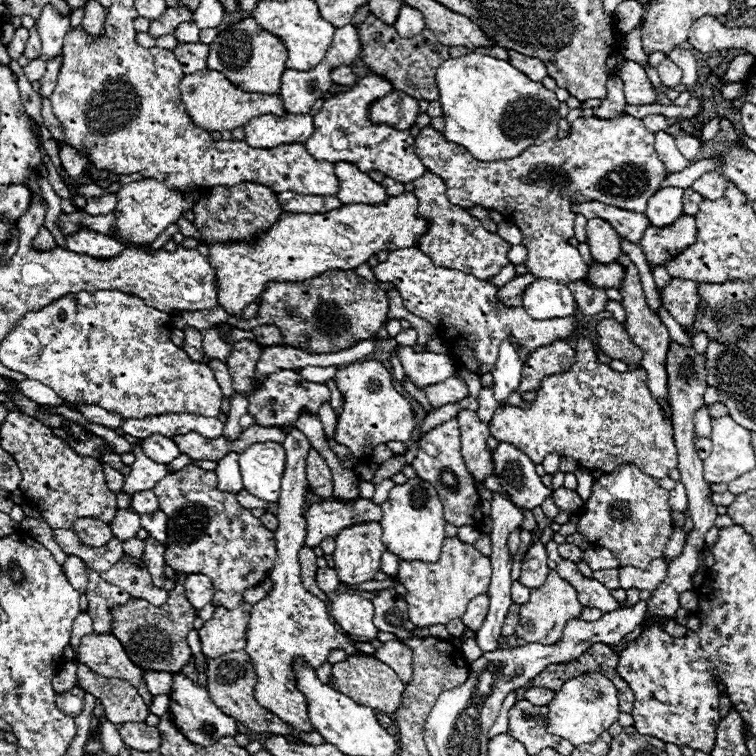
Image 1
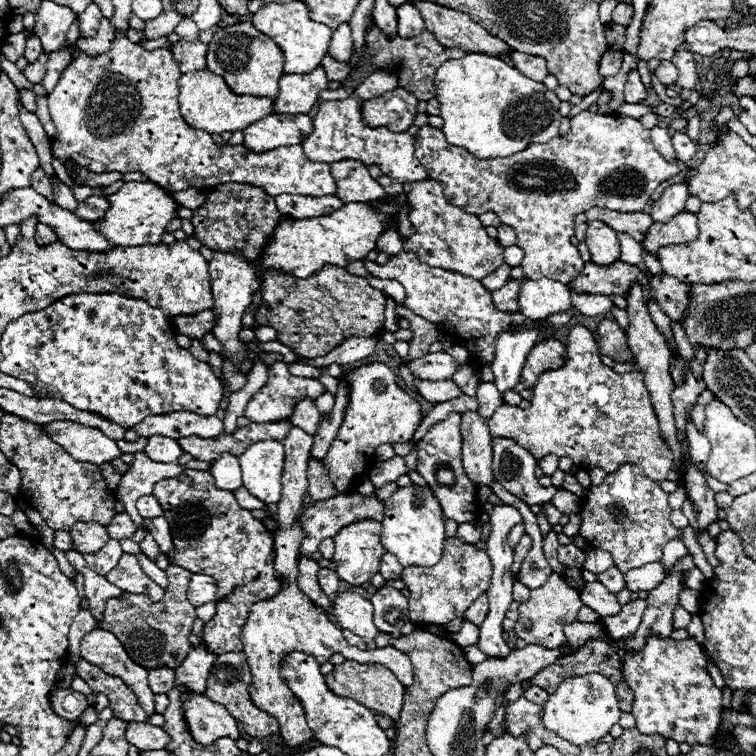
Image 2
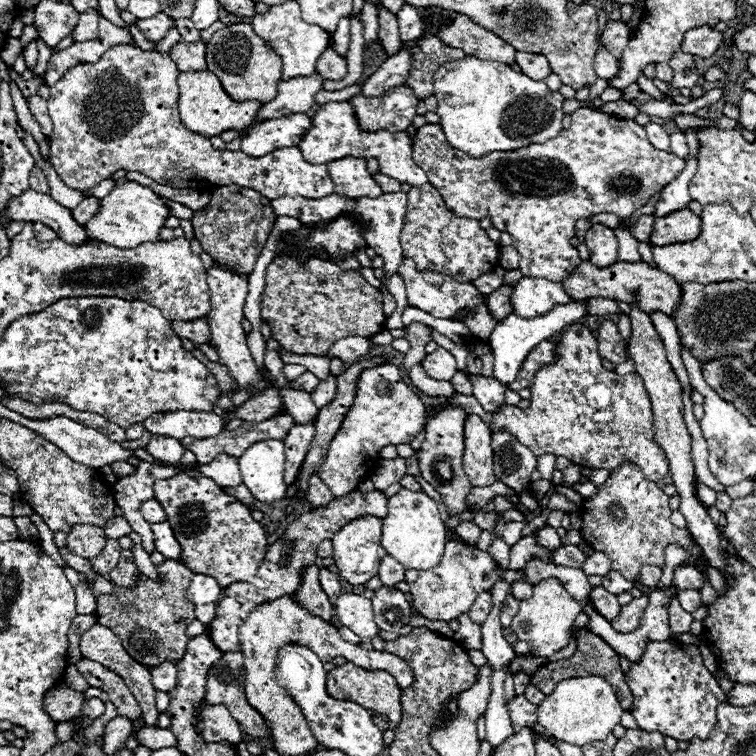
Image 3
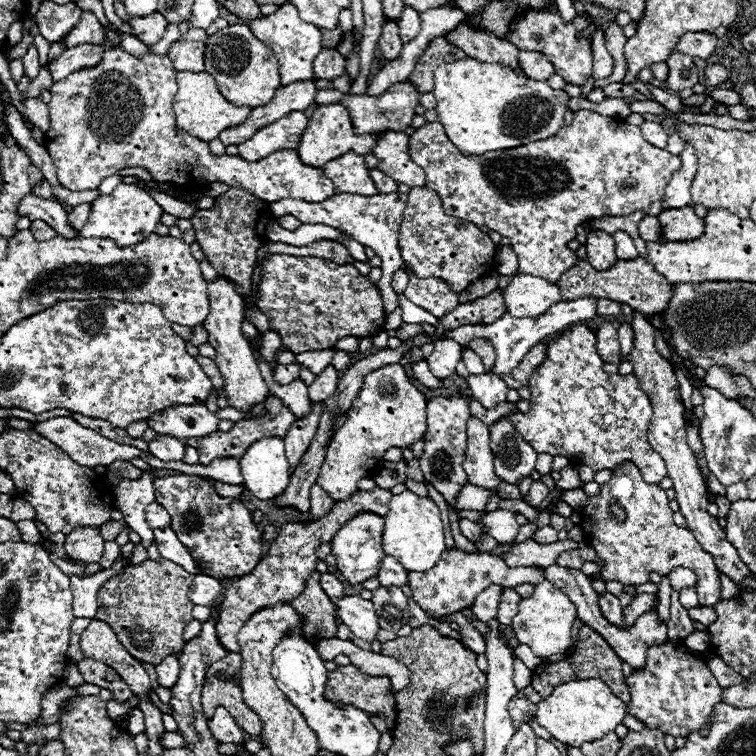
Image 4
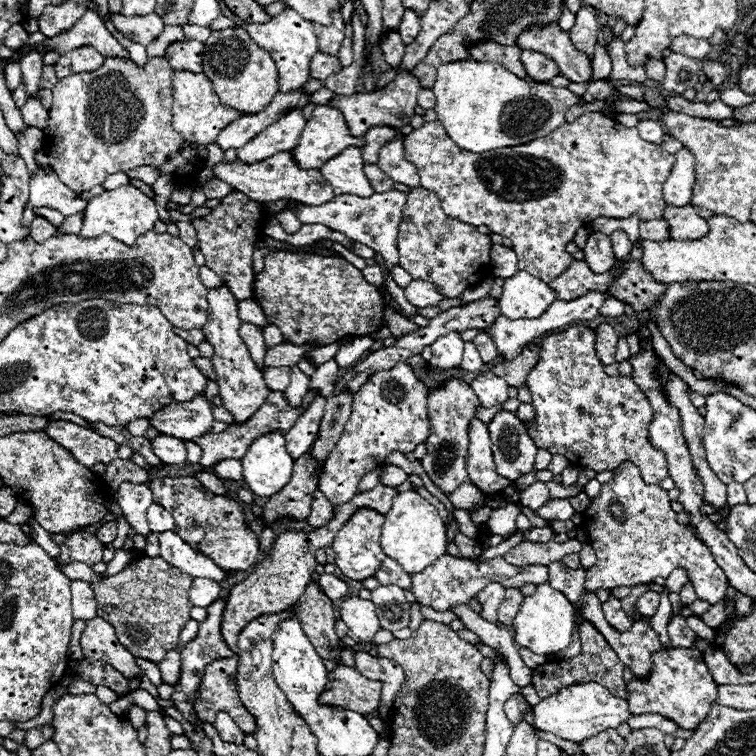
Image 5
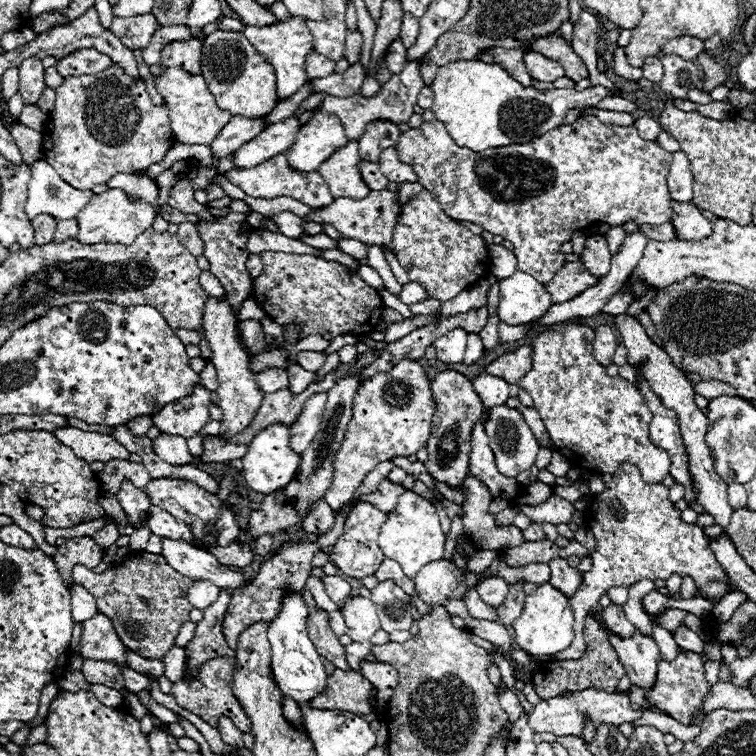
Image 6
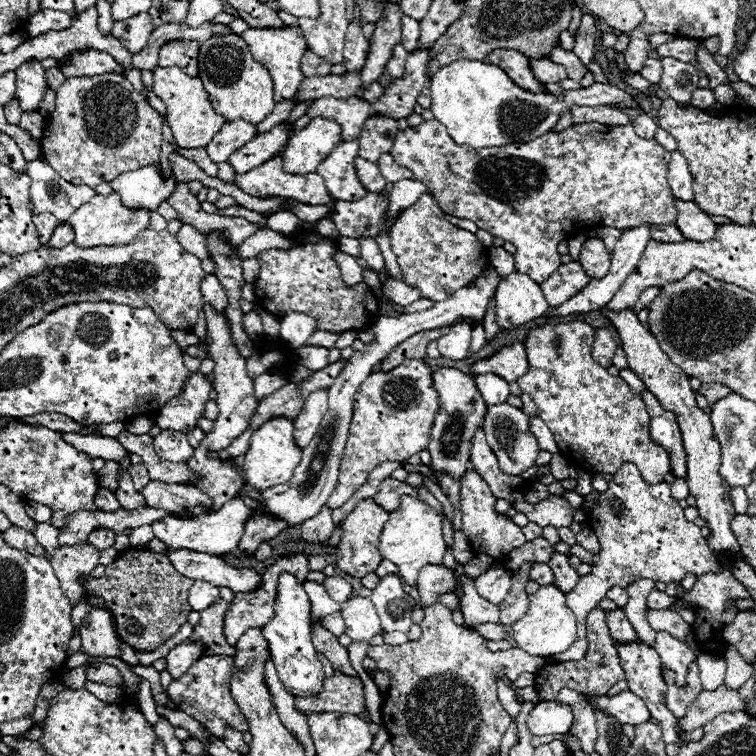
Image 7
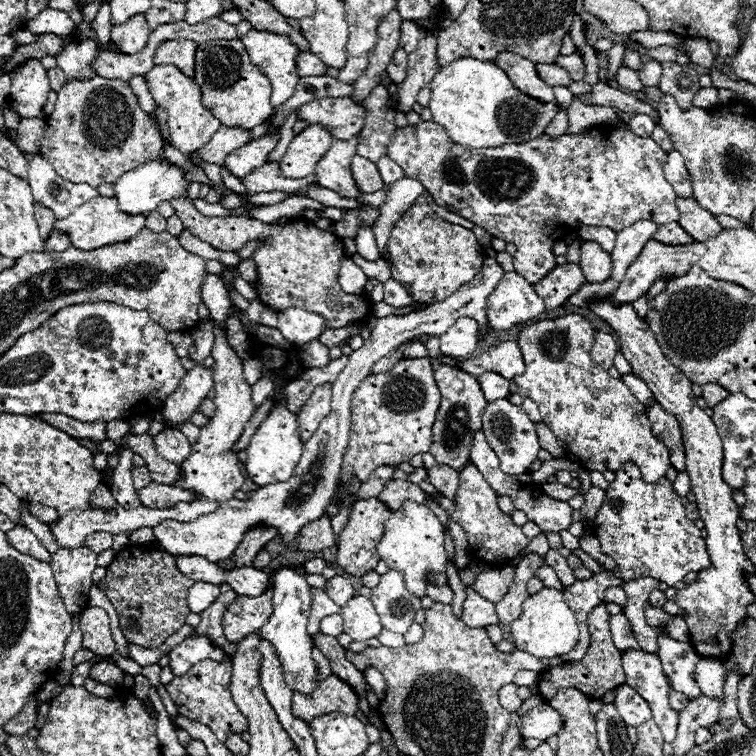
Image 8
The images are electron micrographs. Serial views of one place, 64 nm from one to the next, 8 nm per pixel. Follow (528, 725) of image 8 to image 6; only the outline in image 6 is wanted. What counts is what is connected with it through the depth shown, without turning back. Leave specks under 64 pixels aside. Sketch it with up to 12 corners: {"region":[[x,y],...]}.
{"region":[[604,690],[540,700],[528,724],[534,732],[582,736],[594,726],[634,722],[630,696]]}

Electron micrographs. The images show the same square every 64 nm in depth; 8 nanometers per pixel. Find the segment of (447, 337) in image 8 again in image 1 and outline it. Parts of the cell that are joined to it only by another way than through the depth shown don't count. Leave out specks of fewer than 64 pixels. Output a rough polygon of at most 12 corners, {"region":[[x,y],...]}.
{"region":[[396,346],[406,376],[418,388],[456,372],[450,354],[414,354]]}

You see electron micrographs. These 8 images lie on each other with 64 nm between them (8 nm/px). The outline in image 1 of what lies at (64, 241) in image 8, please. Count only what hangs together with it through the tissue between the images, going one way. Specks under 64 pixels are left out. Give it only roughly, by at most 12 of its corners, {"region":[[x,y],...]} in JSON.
{"region":[[116,194],[88,198],[82,212],[92,216],[112,212]]}

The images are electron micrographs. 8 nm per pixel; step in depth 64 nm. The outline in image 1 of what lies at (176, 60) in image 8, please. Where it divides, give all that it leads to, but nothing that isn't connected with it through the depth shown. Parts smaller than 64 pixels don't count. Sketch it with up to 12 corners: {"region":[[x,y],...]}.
{"region":[[178,42],[176,60],[184,74],[208,68],[208,44]]}

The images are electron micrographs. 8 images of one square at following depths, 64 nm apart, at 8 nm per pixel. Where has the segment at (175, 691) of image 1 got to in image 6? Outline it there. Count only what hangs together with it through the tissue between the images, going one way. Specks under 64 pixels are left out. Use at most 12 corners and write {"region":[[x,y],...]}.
{"region":[[220,716],[218,730],[224,744],[244,748],[242,732],[230,718]]}

